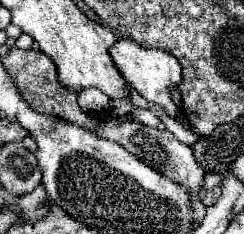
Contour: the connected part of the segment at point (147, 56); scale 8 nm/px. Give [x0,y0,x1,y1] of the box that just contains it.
[110,39,180,118]

